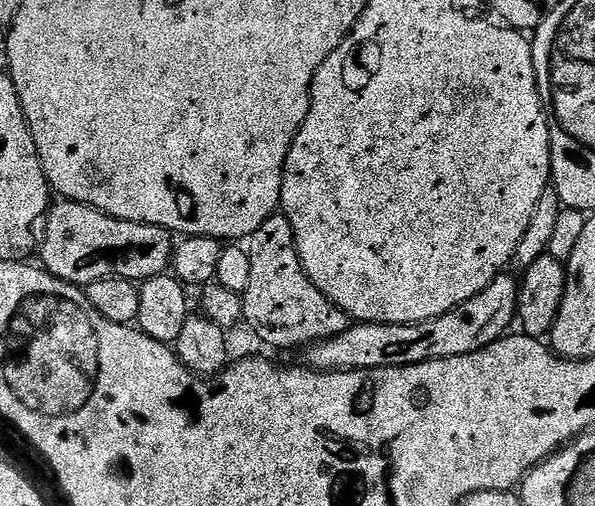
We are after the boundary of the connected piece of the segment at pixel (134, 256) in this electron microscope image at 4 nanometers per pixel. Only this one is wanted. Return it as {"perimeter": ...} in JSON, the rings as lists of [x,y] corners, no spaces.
{"perimeter":[[[63,199],[58,203],[45,217],[46,233],[40,236],[41,267],[56,278],[79,286],[113,276],[141,282],[161,276],[171,267],[176,240],[167,228],[117,220],[75,200]]]}

